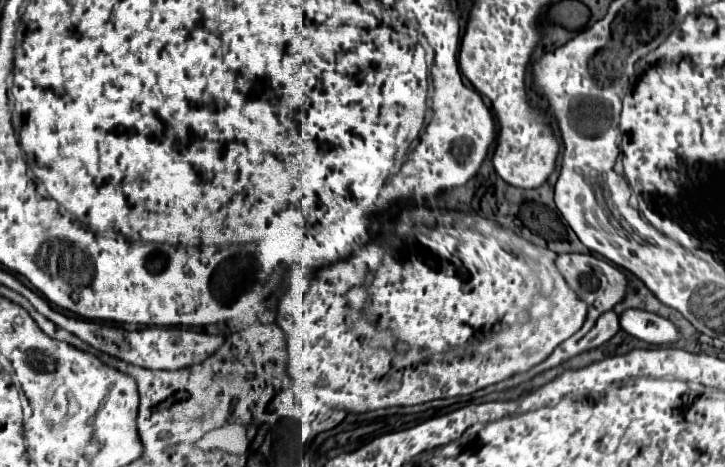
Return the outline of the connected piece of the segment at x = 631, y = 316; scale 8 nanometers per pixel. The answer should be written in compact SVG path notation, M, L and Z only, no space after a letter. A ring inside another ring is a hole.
M626 310L620 316L620 326L628 334L648 342L648 344L676 344L680 340L680 330L668 318L646 310Z

